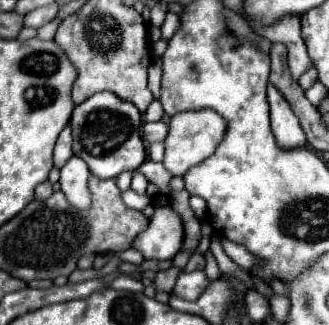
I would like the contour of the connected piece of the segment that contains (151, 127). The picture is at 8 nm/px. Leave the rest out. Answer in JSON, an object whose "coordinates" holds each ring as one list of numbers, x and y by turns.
{"coordinates":[[153,122,153,124,143,124,143,138,151,142,163,142,167,138,167,124,165,122]]}

